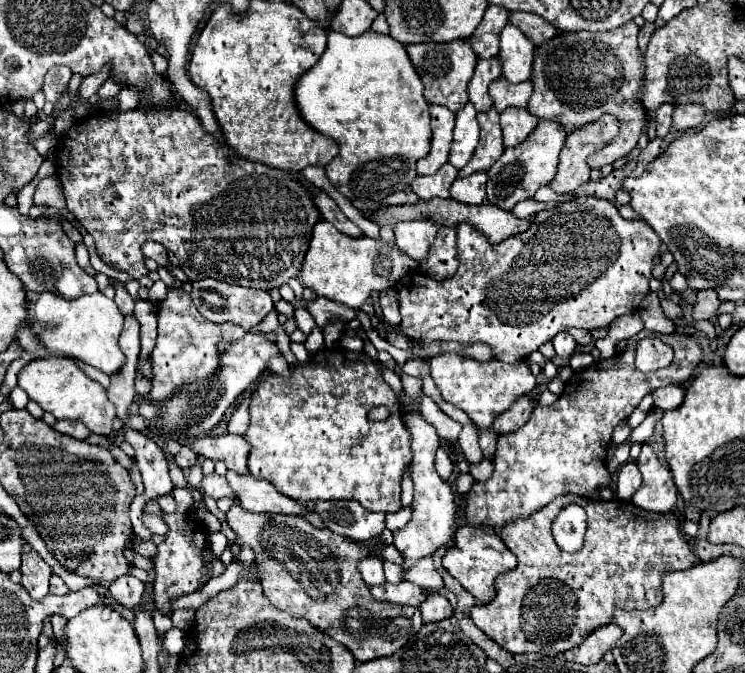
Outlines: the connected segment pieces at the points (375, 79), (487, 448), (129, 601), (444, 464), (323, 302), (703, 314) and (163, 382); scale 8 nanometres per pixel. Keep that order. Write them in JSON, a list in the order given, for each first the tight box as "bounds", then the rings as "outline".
[{"bounds":[296,31,432,201],"outline":[[[328,31],[328,43],[326,43],[326,51],[322,53],[320,61],[308,71],[304,73],[304,77],[298,79],[296,83],[296,105],[300,109],[300,115],[306,119],[306,123],[310,127],[314,127],[318,133],[326,135],[326,137],[332,137],[338,141],[340,145],[340,153],[336,155],[336,159],[332,159],[332,163],[328,163],[326,167],[326,175],[330,179],[330,183],[344,195],[348,197],[350,201],[382,201],[384,197],[396,193],[396,191],[404,191],[412,179],[416,177],[416,161],[420,157],[424,157],[428,151],[430,151],[430,139],[432,139],[432,129],[430,129],[430,105],[426,103],[424,99],[424,85],[420,81],[420,75],[414,67],[414,63],[408,59],[408,53],[406,53],[406,47],[392,39],[390,35],[384,35],[384,33],[376,33],[376,31],[366,31],[364,35],[358,35],[358,37],[348,37],[344,33],[336,33],[336,31]]]},{"bounds":[478,429,498,459],"outline":[[[478,429],[480,431],[480,447],[486,459],[494,459],[494,451],[496,451],[496,439],[498,435],[494,431],[488,429]]]},{"bounds":[108,577,144,609],"outline":[[[118,577],[116,581],[110,583],[108,591],[112,593],[112,597],[122,603],[124,607],[134,609],[140,601],[142,601],[142,593],[144,593],[144,583],[136,577]]]},{"bounds":[436,447,454,479],"outline":[[[440,447],[440,449],[436,451],[436,471],[438,471],[438,475],[440,475],[442,479],[450,479],[452,471],[454,471],[454,461],[452,461],[450,453],[448,453],[444,447]]]},{"bounds":[306,297,356,329],"outline":[[[316,297],[314,301],[308,301],[306,303],[306,309],[308,309],[308,313],[314,317],[314,321],[316,321],[316,325],[322,329],[330,319],[334,319],[334,317],[338,317],[338,319],[342,319],[342,321],[350,321],[350,319],[354,319],[356,317],[356,309],[348,309],[346,305],[342,305],[342,303],[336,303],[336,301],[330,301],[330,299],[326,299],[326,297]]]},{"bounds":[694,289,720,319],"outline":[[[708,289],[708,291],[698,291],[698,301],[694,305],[694,319],[714,319],[720,307],[720,299],[716,295],[716,291]]]},{"bounds":[148,287,222,405],"outline":[[[168,287],[166,299],[156,305],[156,319],[158,339],[150,355],[152,391],[148,397],[150,401],[154,401],[154,405],[162,405],[162,401],[168,401],[168,397],[180,391],[184,385],[196,383],[198,379],[206,379],[208,375],[220,369],[222,353],[218,351],[218,343],[222,339],[222,333],[220,325],[206,321],[198,313],[190,295],[184,293],[180,287]]]}]

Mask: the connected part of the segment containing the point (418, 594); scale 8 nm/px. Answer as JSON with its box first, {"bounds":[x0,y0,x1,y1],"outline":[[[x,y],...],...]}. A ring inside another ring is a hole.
{"bounds":[370,581,426,607],"outline":[[[400,581],[396,585],[392,583],[374,585],[370,587],[370,593],[374,595],[374,599],[380,599],[380,601],[388,601],[396,605],[414,605],[414,607],[418,607],[426,599],[426,591],[408,581]]]}

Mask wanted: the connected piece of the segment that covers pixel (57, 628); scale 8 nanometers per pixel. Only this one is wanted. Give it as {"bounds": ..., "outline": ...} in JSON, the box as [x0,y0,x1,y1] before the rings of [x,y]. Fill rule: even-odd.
{"bounds":[51,615,66,649],"outline":[[[53,615],[51,617],[51,624],[56,639],[58,639],[60,645],[66,649],[66,639],[64,639],[64,633],[62,633],[62,629],[66,627],[66,619],[62,616]]]}

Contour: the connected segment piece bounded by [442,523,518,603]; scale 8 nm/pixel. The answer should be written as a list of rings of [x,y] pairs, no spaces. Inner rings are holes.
[[[462,525],[456,535],[454,535],[454,547],[448,549],[448,553],[442,559],[444,569],[456,577],[466,591],[470,591],[480,603],[488,603],[496,597],[494,589],[494,579],[500,573],[508,573],[514,569],[518,563],[516,555],[502,543],[500,535],[492,531],[492,527],[472,527],[472,525]]]

